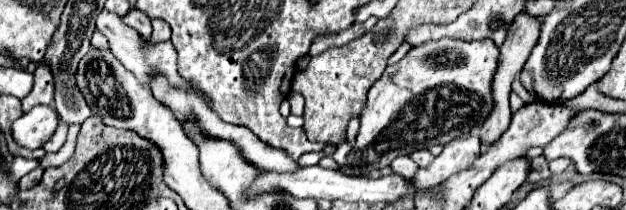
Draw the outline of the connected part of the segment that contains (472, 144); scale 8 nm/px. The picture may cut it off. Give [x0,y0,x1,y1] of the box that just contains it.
[408,136,480,188]

